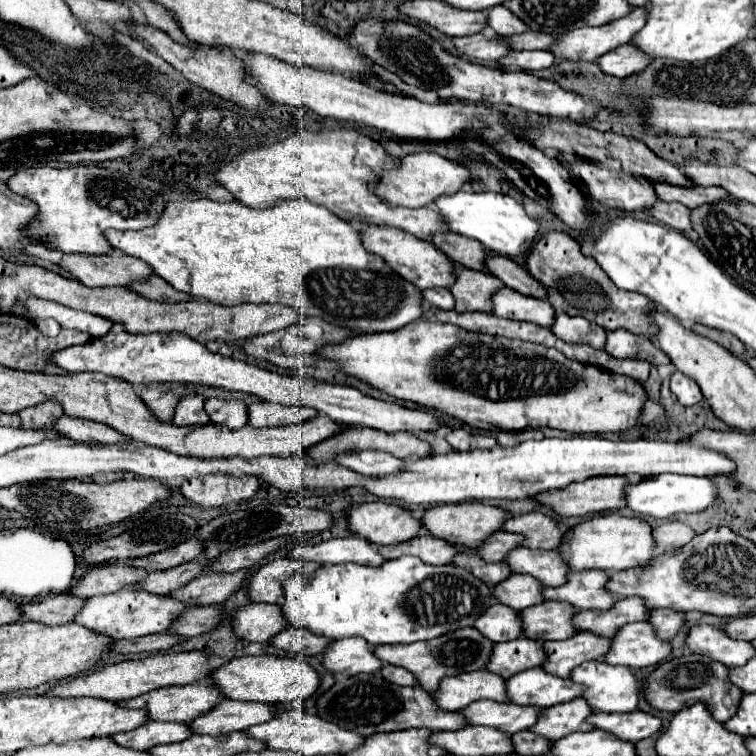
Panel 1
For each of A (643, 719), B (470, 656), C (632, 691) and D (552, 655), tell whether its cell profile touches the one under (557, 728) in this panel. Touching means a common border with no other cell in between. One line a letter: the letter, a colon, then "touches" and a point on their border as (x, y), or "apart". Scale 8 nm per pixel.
A: touches (589, 722)
B: apart
C: touches (587, 702)
D: apart

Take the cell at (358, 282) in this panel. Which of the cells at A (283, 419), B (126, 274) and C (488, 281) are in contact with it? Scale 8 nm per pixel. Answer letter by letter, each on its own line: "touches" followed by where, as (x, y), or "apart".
A: apart
B: touches (137, 258)
C: apart

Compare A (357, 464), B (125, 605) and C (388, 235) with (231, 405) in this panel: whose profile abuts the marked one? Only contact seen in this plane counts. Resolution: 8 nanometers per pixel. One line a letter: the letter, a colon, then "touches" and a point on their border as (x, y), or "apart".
A: apart
B: apart
C: apart

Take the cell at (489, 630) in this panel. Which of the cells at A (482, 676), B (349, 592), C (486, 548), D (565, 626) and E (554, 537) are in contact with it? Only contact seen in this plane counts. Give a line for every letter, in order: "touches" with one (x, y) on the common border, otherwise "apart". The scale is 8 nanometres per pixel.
A: apart
B: touches (483, 613)
C: apart
D: touches (520, 622)
E: apart

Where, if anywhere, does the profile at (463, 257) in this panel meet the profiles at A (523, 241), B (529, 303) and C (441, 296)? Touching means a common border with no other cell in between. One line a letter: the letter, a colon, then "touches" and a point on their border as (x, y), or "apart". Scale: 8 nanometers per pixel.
A: touches (469, 237)
B: apart
C: apart

